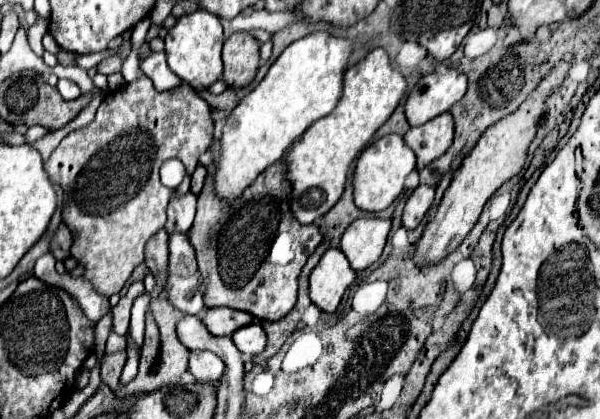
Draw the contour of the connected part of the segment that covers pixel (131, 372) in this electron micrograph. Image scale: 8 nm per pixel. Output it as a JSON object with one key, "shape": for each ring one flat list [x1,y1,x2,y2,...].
{"shape":[[130,331,126,333,126,341,128,341,128,361,126,361,126,367,122,371,122,377,120,377,120,383,128,383,134,379,136,375,136,369,138,369,138,347,134,347,134,341,130,337]]}

